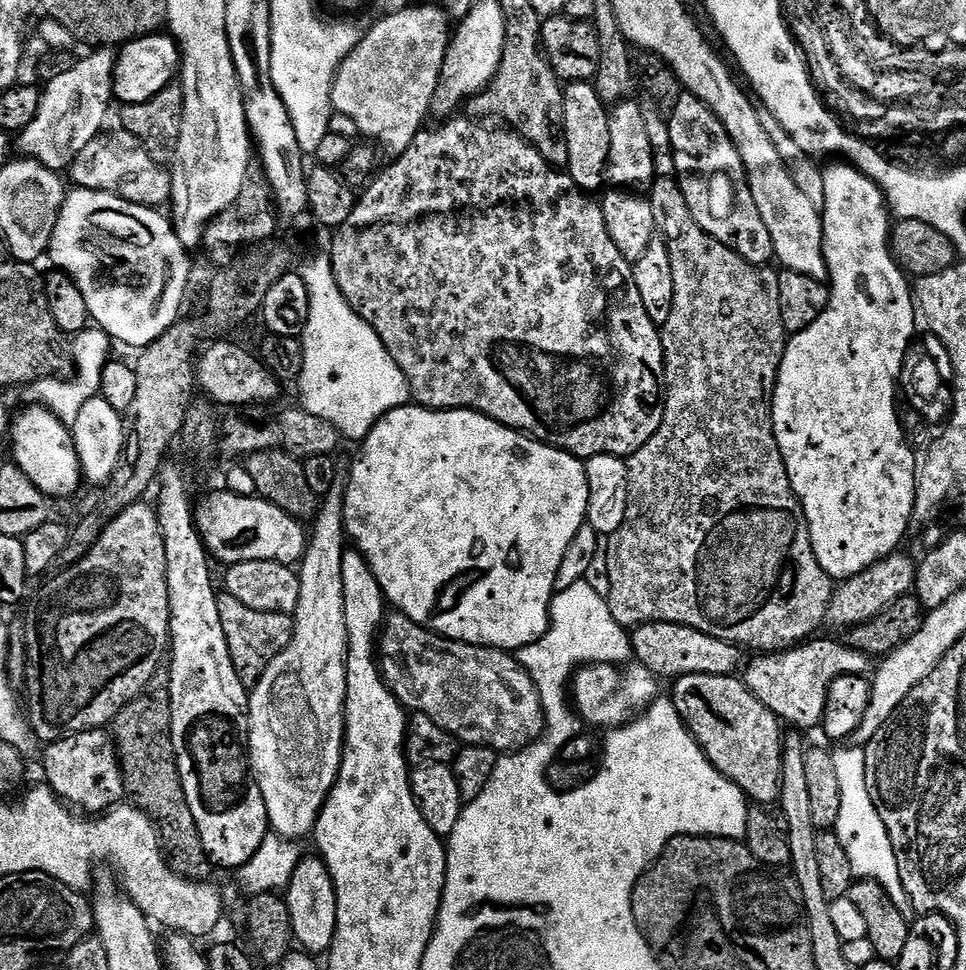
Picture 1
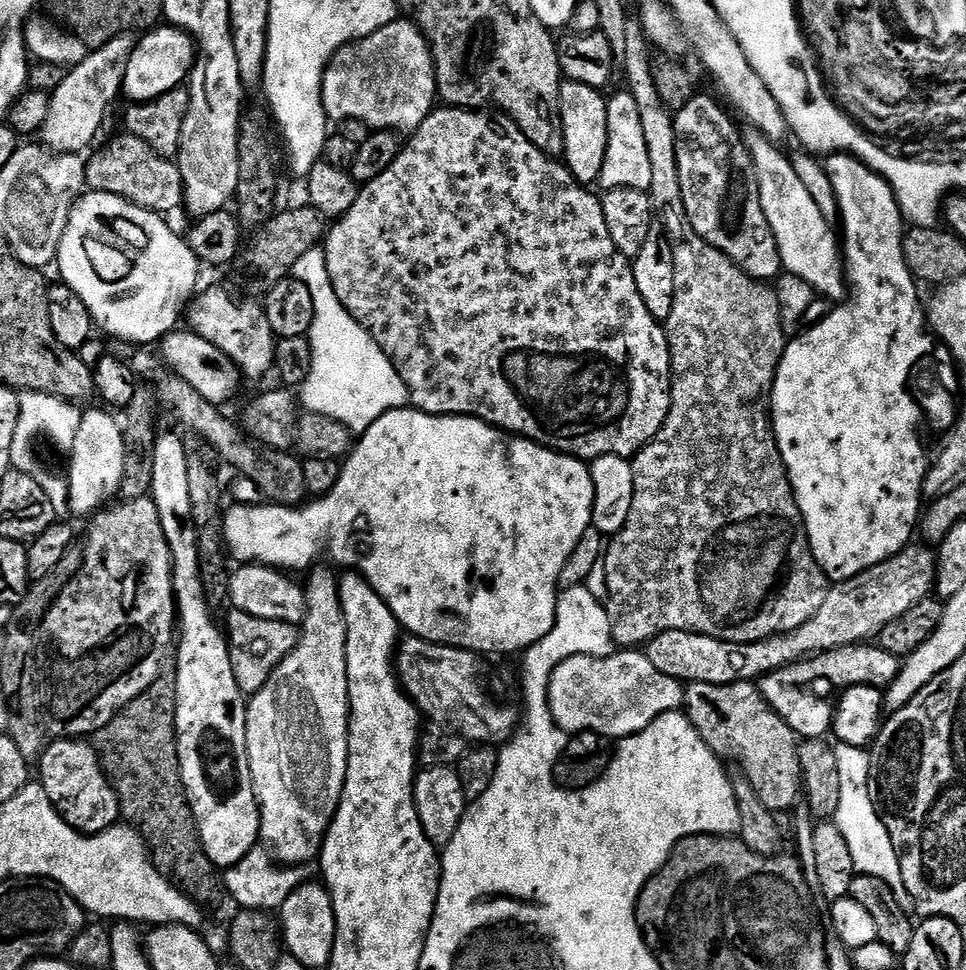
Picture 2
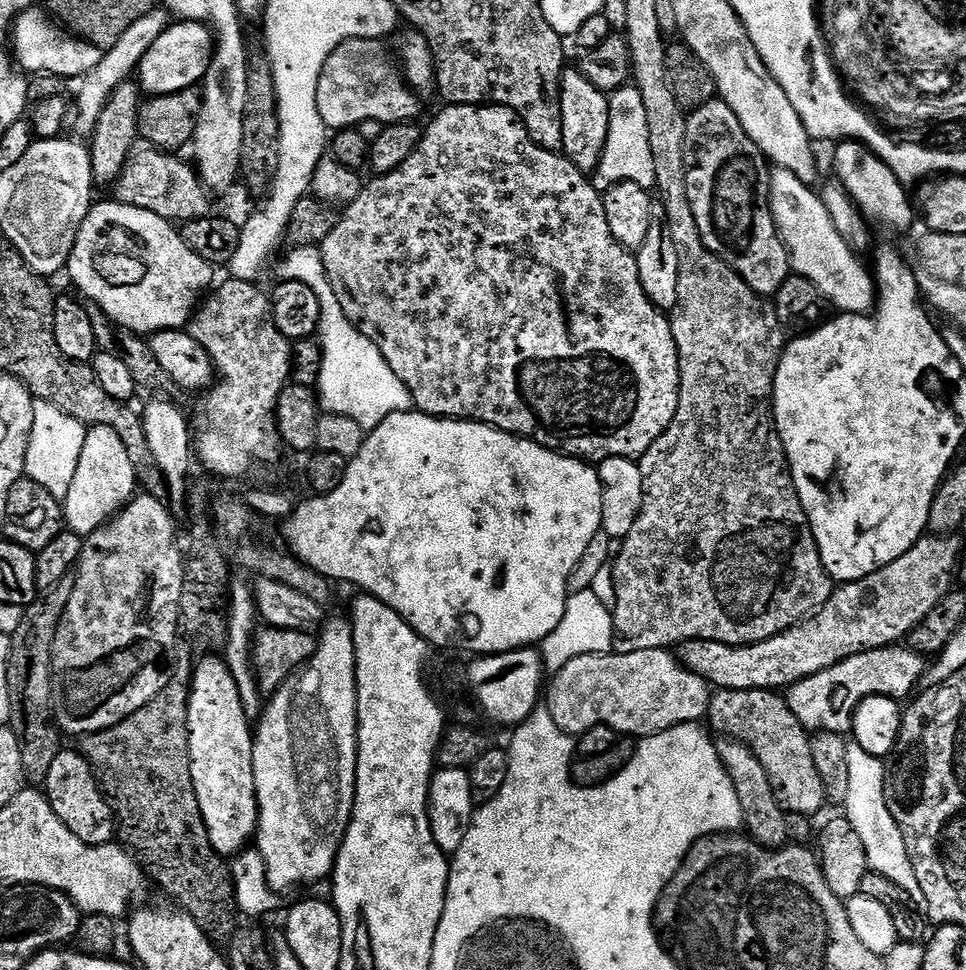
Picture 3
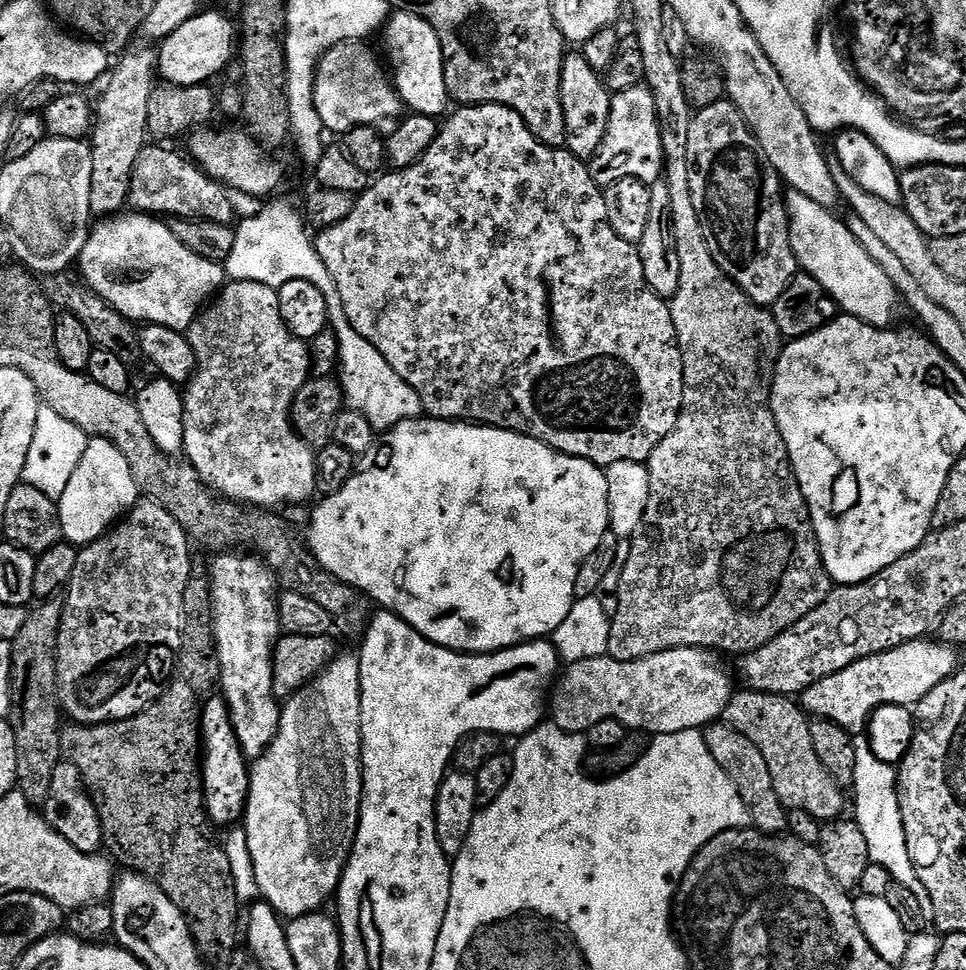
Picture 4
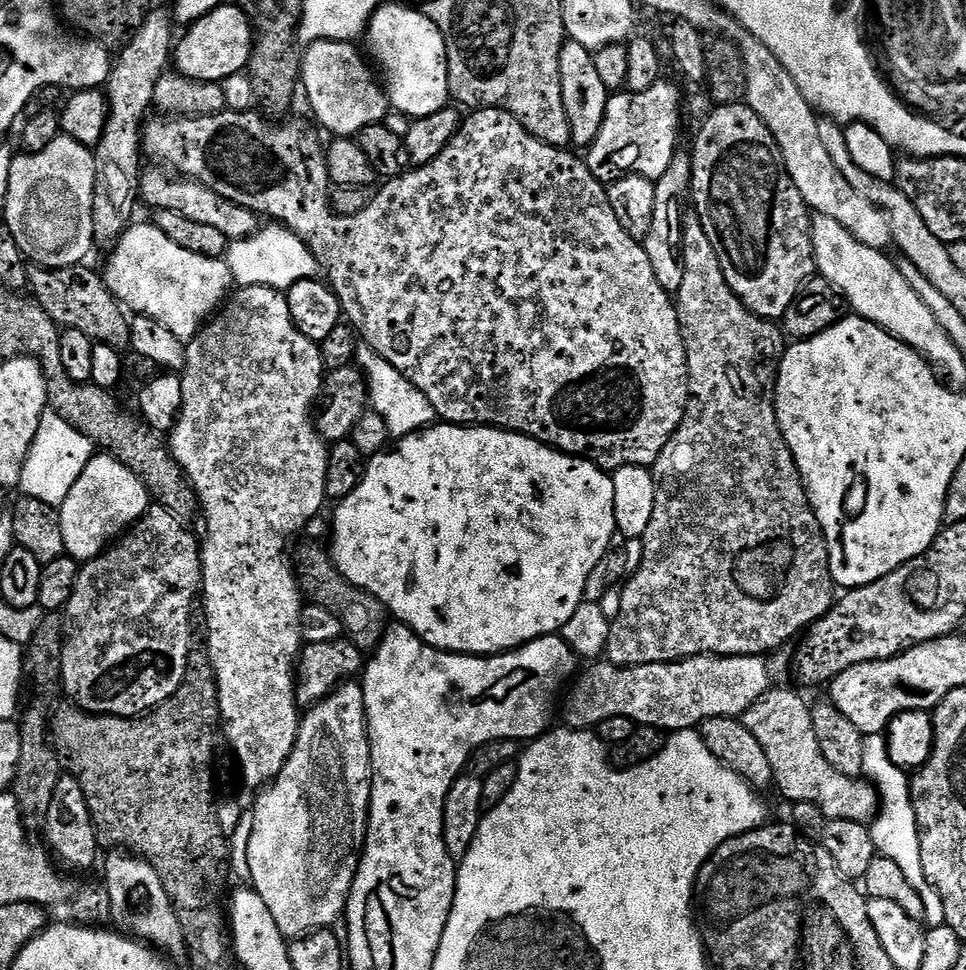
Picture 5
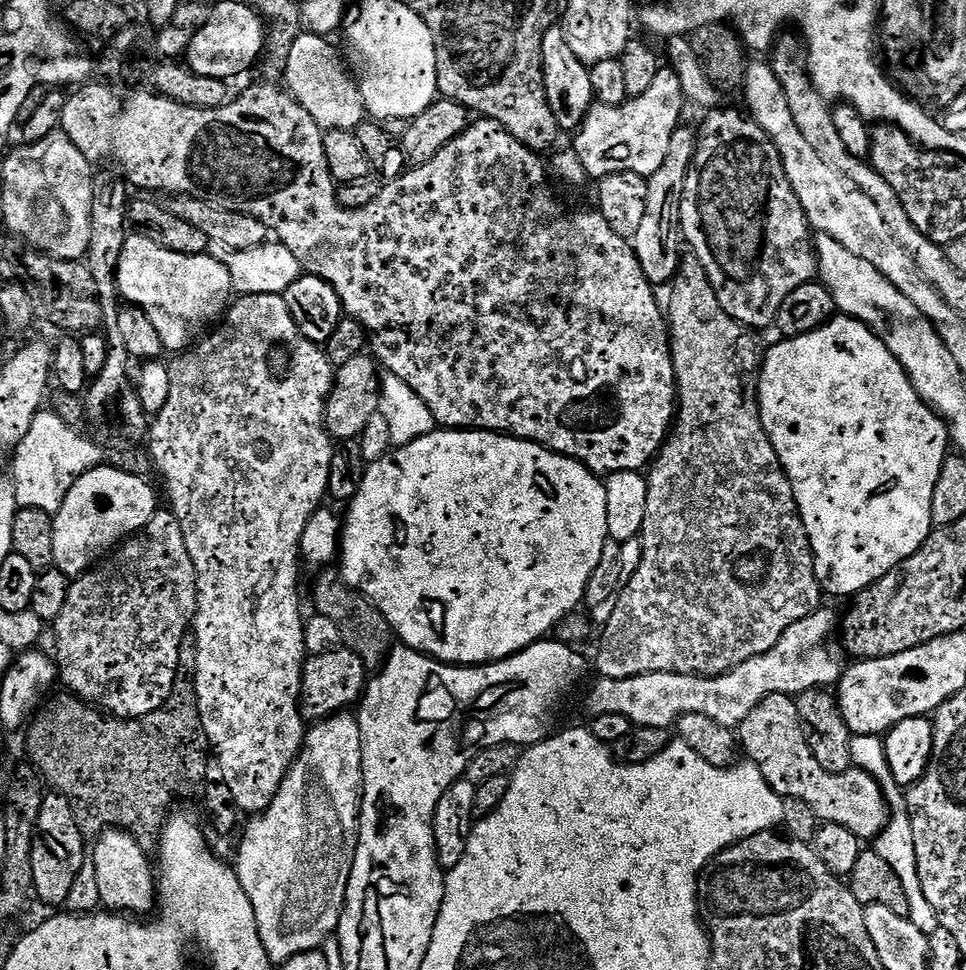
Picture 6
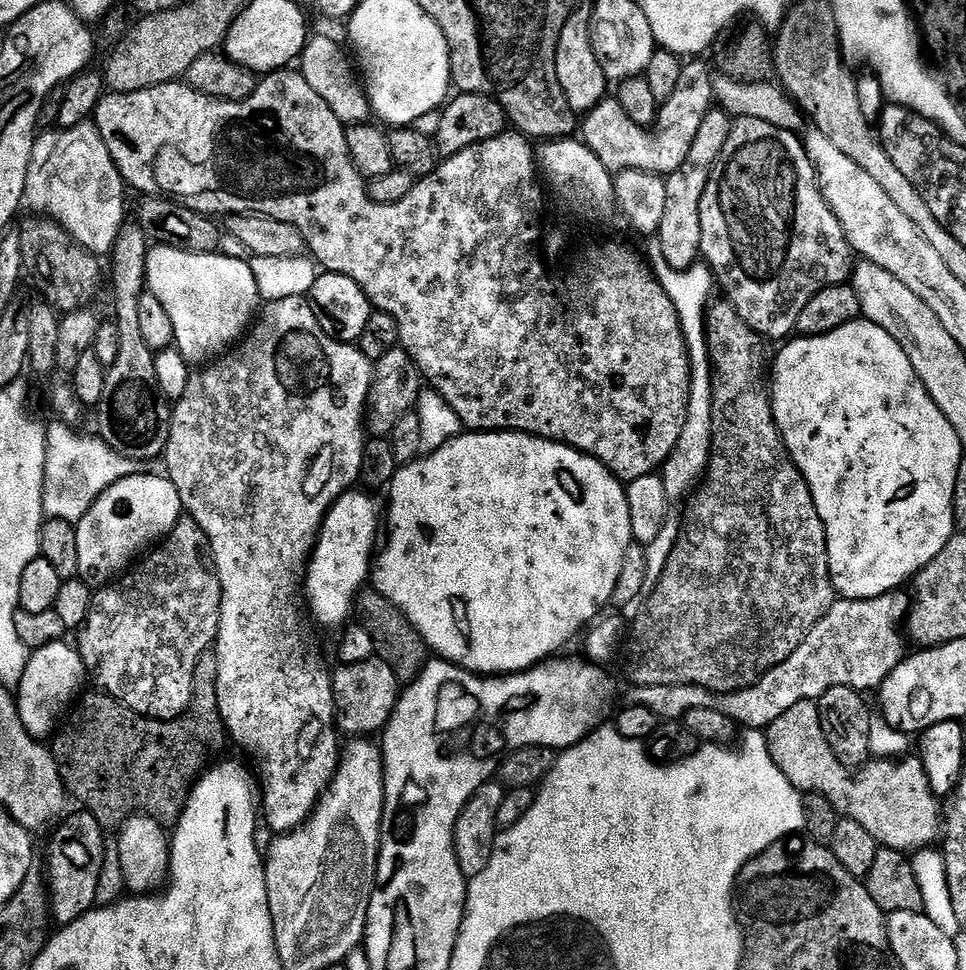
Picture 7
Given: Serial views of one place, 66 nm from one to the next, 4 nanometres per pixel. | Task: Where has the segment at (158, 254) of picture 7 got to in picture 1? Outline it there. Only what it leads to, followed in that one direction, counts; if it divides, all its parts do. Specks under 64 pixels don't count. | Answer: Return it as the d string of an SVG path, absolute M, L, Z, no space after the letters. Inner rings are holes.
M76 188L69 191L64 200L64 205L60 211L58 222L54 226L52 235L52 247L50 257L57 264L55 266L61 273L67 273L75 282L78 290L82 292L82 298L85 299L88 307L89 317L94 321L95 326L105 331L108 337L118 345L129 344L135 350L143 350L148 345L154 343L162 334L166 334L181 319L180 307L184 304L184 295L188 292L188 279L192 276L192 264L188 261L188 256L184 253L184 244L176 237L176 232L172 229L172 224L167 220L161 211L157 209L143 207L140 204L131 203L120 196L112 195L109 192L95 192L89 188Z

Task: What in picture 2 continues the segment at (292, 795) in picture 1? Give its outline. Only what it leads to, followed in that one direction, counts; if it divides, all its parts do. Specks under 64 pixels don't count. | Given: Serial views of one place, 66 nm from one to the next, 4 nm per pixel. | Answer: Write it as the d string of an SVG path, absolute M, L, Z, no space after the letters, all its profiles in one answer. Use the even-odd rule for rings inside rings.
M317 567L311 573L308 584L306 583L308 613L302 623L302 633L296 649L279 664L272 672L272 677L258 690L248 703L248 733L246 742L249 744L250 768L252 770L252 781L256 787L256 800L260 803L260 834L266 841L267 847L274 853L275 859L284 866L304 866L307 860L315 861L320 856L324 839L328 834L328 827L336 819L336 811L340 809L340 801L344 799L344 787L348 777L348 728L349 717L352 714L352 701L348 698L348 654L346 622L344 611L340 605L340 589L338 587L337 573L332 573L331 567Z

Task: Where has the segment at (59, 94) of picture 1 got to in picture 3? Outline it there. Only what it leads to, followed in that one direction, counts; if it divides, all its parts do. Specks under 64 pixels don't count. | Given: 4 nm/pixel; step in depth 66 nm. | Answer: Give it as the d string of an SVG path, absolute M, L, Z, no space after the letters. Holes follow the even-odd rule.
M164 10L151 12L146 18L138 18L138 22L134 22L134 26L130 26L130 30L126 30L126 34L118 38L114 47L107 49L101 55L98 66L94 66L94 70L87 72L79 81L80 93L76 96L76 128L85 138L92 136L96 123L102 117L102 112L110 102L111 96L118 90L120 84L127 81L137 71L143 55L150 46L154 45L154 40L169 24L169 13Z

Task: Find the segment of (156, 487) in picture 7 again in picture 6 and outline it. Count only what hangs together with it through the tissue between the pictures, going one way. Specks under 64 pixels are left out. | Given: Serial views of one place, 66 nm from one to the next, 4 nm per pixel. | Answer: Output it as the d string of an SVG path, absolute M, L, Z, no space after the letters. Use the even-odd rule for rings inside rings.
M108 464L95 466L77 478L75 483L65 491L64 500L53 517L50 558L55 569L69 578L84 575L124 540L134 536L138 531L143 531L157 515L159 509L156 494L148 482L147 479L137 476L134 472L128 474Z

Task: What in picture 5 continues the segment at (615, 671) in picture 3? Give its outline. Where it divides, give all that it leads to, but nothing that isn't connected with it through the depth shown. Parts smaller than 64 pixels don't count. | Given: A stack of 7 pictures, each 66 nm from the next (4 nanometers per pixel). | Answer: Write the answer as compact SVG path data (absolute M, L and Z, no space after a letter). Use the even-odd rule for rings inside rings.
M691 656L684 660L622 668L601 662L588 669L575 682L564 704L561 721L567 728L587 731L596 728L606 719L622 717L641 727L673 732L699 727L703 722L714 718L738 718L771 689L766 661L764 656Z

